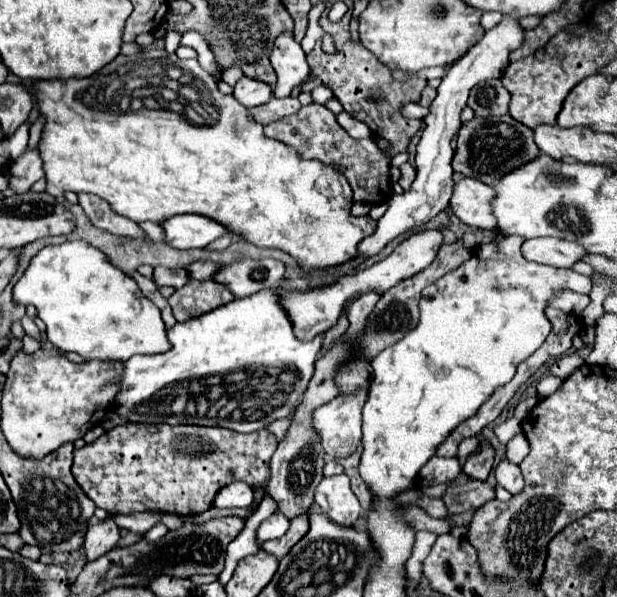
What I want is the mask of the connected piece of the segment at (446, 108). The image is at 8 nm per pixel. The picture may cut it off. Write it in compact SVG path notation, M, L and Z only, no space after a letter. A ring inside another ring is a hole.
M504 16L504 22L498 24L496 28L488 30L484 34L484 38L464 56L460 58L456 64L452 64L450 72L442 78L442 84L438 88L438 96L430 106L430 116L424 118L424 132L418 144L418 152L416 152L416 180L412 182L410 190L404 192L402 196L392 196L390 198L390 206L386 210L386 214L378 220L378 228L372 236L368 236L362 244L360 244L360 258L366 256L374 256L378 254L392 238L396 238L398 234L410 230L410 228L418 228L424 226L426 222L430 222L440 210L444 210L452 198L452 146L450 140L454 136L454 132L458 132L460 128L460 110L466 106L468 94L472 90L472 86L476 86L478 82L490 80L490 78L500 78L502 72L506 70L508 62L508 54L512 50L516 50L524 40L524 30L520 26L518 20L514 20L512 16Z

